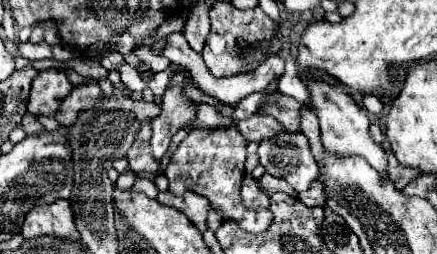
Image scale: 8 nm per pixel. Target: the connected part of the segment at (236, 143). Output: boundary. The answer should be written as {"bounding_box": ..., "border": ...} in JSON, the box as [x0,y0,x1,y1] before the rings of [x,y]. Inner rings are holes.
{"bounding_box":[165,126,271,234],"border":[[[229,126],[227,130],[191,130],[189,136],[179,144],[177,152],[171,156],[171,162],[165,170],[165,176],[169,178],[169,190],[173,194],[183,194],[185,190],[197,192],[205,198],[209,198],[211,206],[217,208],[225,218],[235,218],[239,226],[247,232],[259,234],[271,224],[271,212],[259,210],[253,212],[243,206],[239,190],[241,190],[241,178],[243,178],[243,164],[245,164],[245,138],[237,132],[235,126]]]}

